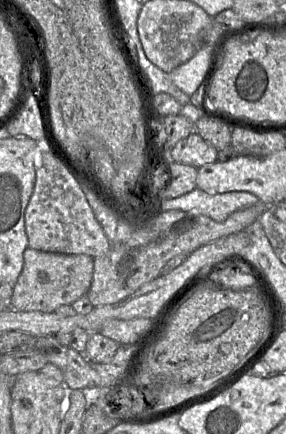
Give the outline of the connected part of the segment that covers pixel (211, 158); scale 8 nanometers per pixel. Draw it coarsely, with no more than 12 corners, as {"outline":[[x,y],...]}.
{"outline":[[196,131],[169,151],[171,161],[199,168],[218,150]]}

